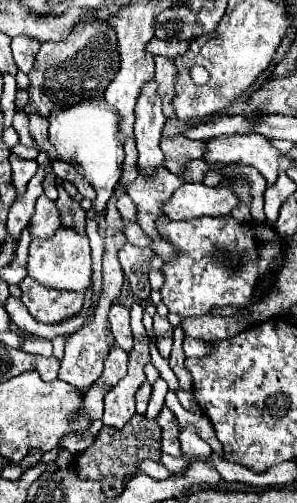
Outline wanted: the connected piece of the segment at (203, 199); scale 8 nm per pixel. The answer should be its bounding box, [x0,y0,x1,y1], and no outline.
[161,183,237,221]

